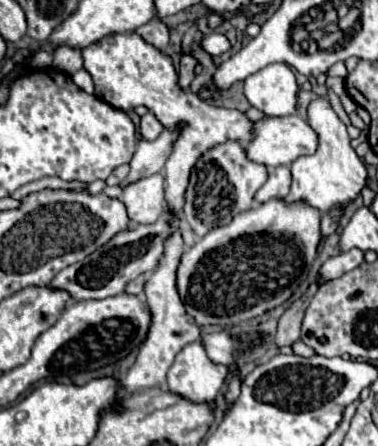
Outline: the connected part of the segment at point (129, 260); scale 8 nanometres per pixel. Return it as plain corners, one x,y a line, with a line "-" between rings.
165,208
161,218
155,224
149,224
141,230
141,224
133,224
131,230
125,230
111,238
103,248
87,256
87,264
71,264
63,268
51,282
51,288
65,288
75,300
89,300
89,298
107,298
125,292
125,286
143,272
151,272
161,254
163,254
163,240
173,232
169,226
169,210

